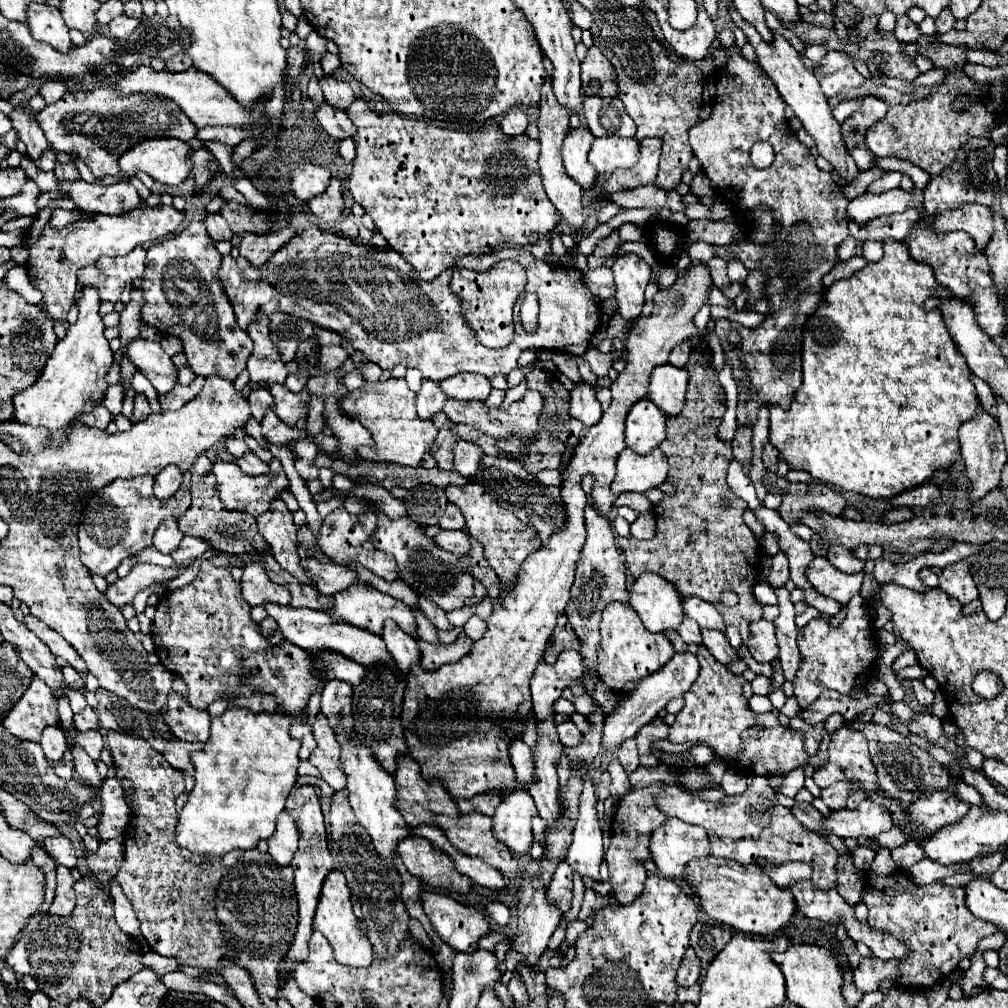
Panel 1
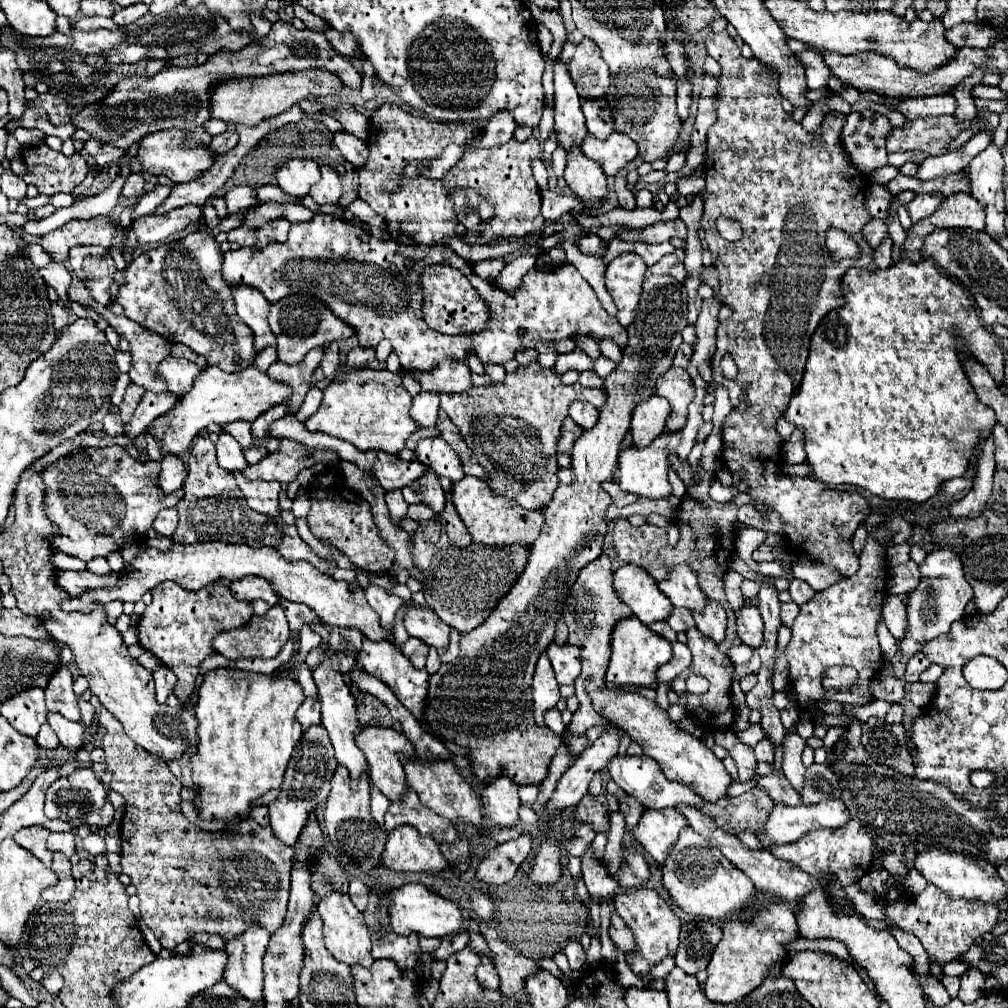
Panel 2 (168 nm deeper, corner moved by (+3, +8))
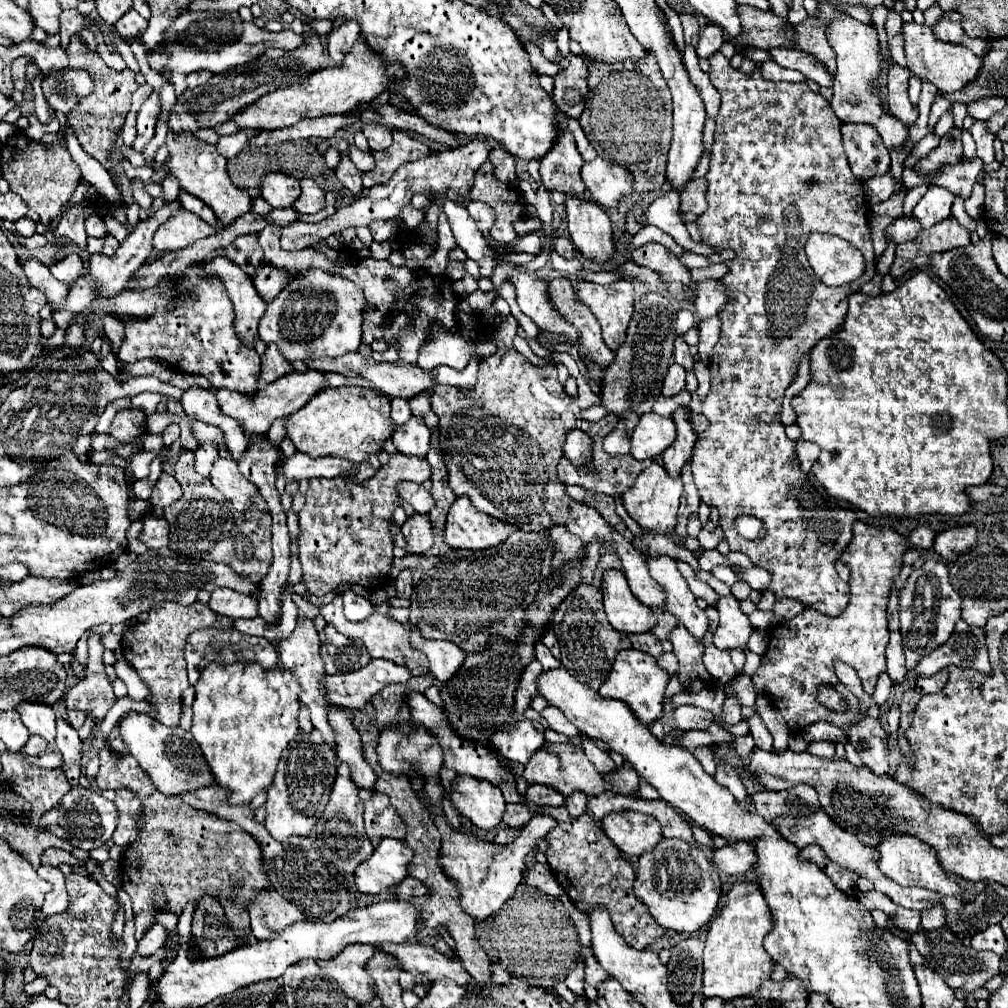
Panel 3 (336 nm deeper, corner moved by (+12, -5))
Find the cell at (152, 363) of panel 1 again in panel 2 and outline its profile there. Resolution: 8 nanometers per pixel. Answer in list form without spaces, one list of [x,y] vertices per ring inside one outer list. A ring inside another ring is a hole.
[[[166,357],[158,363],[158,375],[166,383],[168,391],[184,395],[190,387],[194,377],[200,373],[200,367],[184,357]]]

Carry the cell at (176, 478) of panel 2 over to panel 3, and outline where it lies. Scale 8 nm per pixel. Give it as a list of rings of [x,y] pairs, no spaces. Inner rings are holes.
[[[163,472],[161,478],[153,486],[153,492],[151,492],[151,498],[149,498],[151,504],[155,508],[167,508],[173,502],[177,502],[179,498],[181,498],[181,486],[179,486],[179,482],[171,474]]]

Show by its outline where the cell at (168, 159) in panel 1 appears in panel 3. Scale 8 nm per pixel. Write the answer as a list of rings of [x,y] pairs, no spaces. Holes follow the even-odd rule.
[[[167,132],[167,146],[169,146],[169,154],[171,154],[169,174],[179,178],[181,188],[185,192],[201,198],[215,212],[217,220],[223,226],[229,226],[239,216],[251,212],[253,198],[245,190],[233,186],[233,182],[231,182],[231,178],[227,174],[227,158],[223,158],[217,152],[217,144],[205,144],[205,142],[201,142],[193,134],[173,134],[173,132]]]

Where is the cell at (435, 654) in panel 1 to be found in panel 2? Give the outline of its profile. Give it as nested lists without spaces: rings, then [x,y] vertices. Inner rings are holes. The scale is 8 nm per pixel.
[[[410,637],[404,647],[402,647],[402,653],[412,661],[414,667],[422,669],[426,665],[426,657],[428,657],[428,645],[424,645],[422,641],[418,641],[416,637]]]

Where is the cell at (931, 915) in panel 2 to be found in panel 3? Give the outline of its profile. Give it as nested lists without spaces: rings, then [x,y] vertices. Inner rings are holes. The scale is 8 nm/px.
[[[941,904],[931,906],[929,910],[921,912],[921,926],[925,930],[933,930],[933,928],[943,928],[945,926],[945,912]]]

